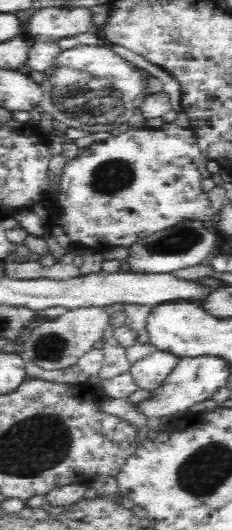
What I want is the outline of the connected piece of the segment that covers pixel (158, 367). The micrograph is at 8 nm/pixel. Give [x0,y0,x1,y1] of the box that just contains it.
[129,349,179,391]

